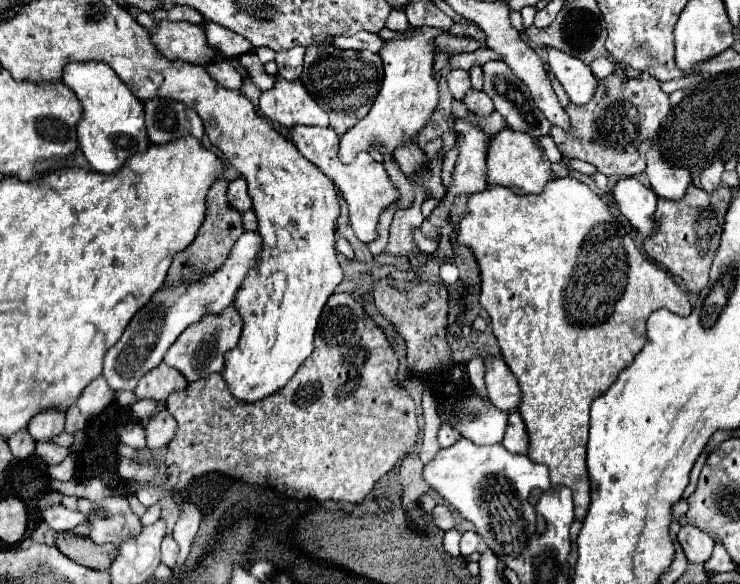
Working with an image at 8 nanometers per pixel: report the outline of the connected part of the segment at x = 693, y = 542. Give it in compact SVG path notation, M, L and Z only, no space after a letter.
M687 524L687 526L681 526L679 530L679 536L677 536L685 556L689 558L689 562L697 562L697 564L703 564L711 552L713 552L713 540L703 534L703 530Z

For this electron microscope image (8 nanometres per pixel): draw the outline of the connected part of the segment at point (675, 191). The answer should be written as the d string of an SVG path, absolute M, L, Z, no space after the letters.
M653 140L641 142L637 152L647 162L645 172L649 176L649 182L651 182L655 194L661 198L679 200L683 196L683 192L687 190L687 186L691 184L689 172L685 168L679 168L679 166L673 166L671 162L667 162L661 156L661 150Z

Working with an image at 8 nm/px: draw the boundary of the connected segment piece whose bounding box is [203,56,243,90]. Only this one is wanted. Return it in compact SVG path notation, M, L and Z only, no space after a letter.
M217 56L215 62L209 62L209 64L205 64L203 68L205 68L207 74L209 74L215 82L219 82L221 86L225 86L225 88L229 88L229 90L239 90L239 88L241 88L241 80L243 80L241 74L239 74L225 58Z

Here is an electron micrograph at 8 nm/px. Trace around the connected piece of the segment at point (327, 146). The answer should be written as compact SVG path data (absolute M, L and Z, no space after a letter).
M293 126L289 128L289 140L299 148L299 152L321 168L333 184L339 188L341 196L345 198L351 210L351 226L361 242L371 242L377 238L377 218L383 208L387 208L393 200L397 200L397 192L387 178L387 172L381 162L375 162L367 152L359 152L351 164L343 164L337 156L339 150L339 136L331 128L309 128L309 126Z

